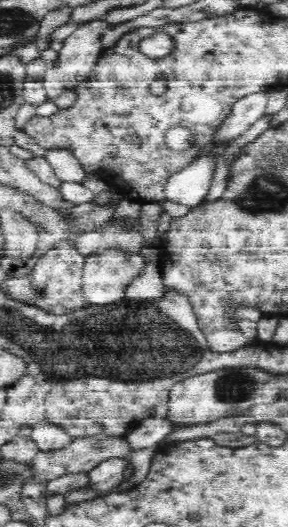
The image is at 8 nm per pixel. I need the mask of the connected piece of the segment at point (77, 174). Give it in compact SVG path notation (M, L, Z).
M56 145L46 149L43 156L63 182L83 181L86 176L83 162L67 147Z

